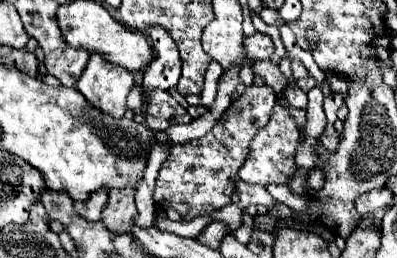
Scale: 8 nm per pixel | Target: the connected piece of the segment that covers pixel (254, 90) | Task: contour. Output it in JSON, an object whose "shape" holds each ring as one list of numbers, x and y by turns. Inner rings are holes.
{"shape":[[249,86,227,108,223,118,213,126,211,132,207,132,203,138,197,138,197,140,179,144,179,146,171,146,169,158,167,158,167,162,163,162,157,182,155,182,153,196,155,196,157,206,159,208,175,208,183,216,183,220,191,220,193,216,199,216,199,214,211,214,211,212,227,206,231,202,231,194,235,192,235,182,239,180,237,170,243,166,243,162,249,154,251,138,261,130,261,126,267,126,275,104,277,104,277,94,269,86]]}

